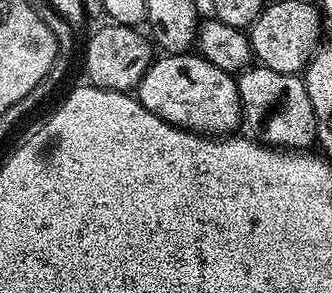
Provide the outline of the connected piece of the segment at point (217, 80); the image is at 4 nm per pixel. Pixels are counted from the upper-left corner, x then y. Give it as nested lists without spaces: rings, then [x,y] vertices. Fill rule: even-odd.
[[[197,52],[163,53],[155,57],[148,72],[139,80],[136,97],[148,112],[160,116],[170,126],[207,136],[230,136],[244,122],[237,82],[235,75],[216,68],[216,64]]]

